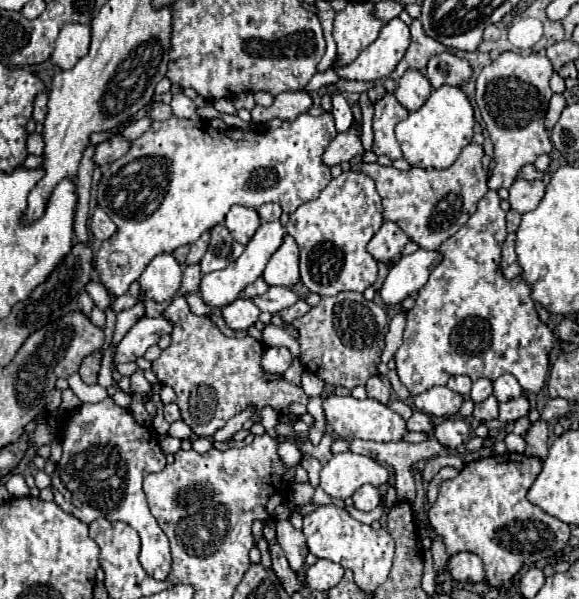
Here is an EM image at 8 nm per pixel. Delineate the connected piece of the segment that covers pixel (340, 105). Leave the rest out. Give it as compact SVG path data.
M341 94L333 96L333 110L331 110L333 118L335 118L335 128L337 132L345 132L351 124L353 124L353 114L351 108L347 104L347 100Z

